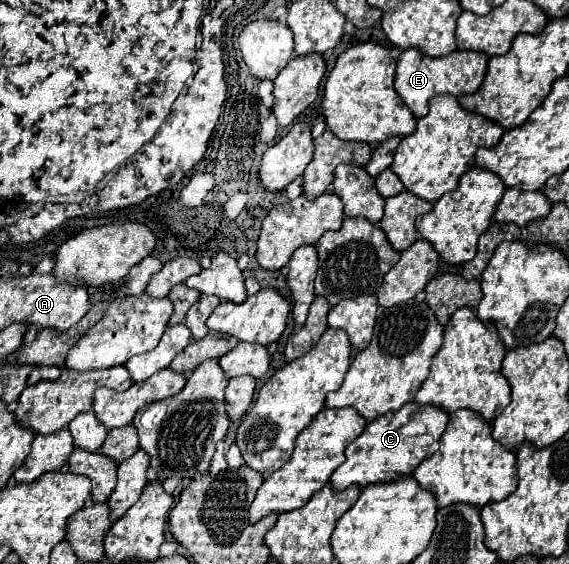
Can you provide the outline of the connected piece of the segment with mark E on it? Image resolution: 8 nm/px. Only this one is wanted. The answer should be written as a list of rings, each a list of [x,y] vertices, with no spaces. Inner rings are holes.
[[[412,47],[402,51],[398,59],[394,87],[402,97],[402,101],[406,103],[406,107],[412,111],[412,115],[420,119],[428,113],[428,101],[436,95],[460,97],[464,93],[474,93],[486,75],[486,63],[488,55],[484,55],[482,51],[452,51],[446,57],[430,57],[424,55],[420,49]]]

